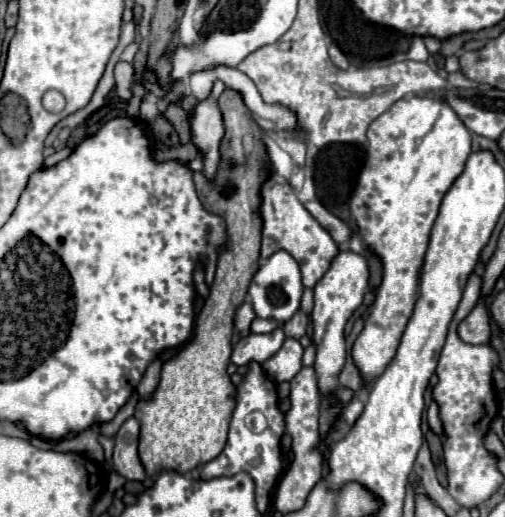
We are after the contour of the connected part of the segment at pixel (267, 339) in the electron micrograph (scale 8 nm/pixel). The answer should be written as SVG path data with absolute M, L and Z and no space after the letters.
M275 328L269 334L253 334L253 332L249 332L233 348L231 362L237 364L237 366L245 366L249 362L263 364L267 358L271 358L281 348L283 340L285 340L285 334L283 334L281 328Z

